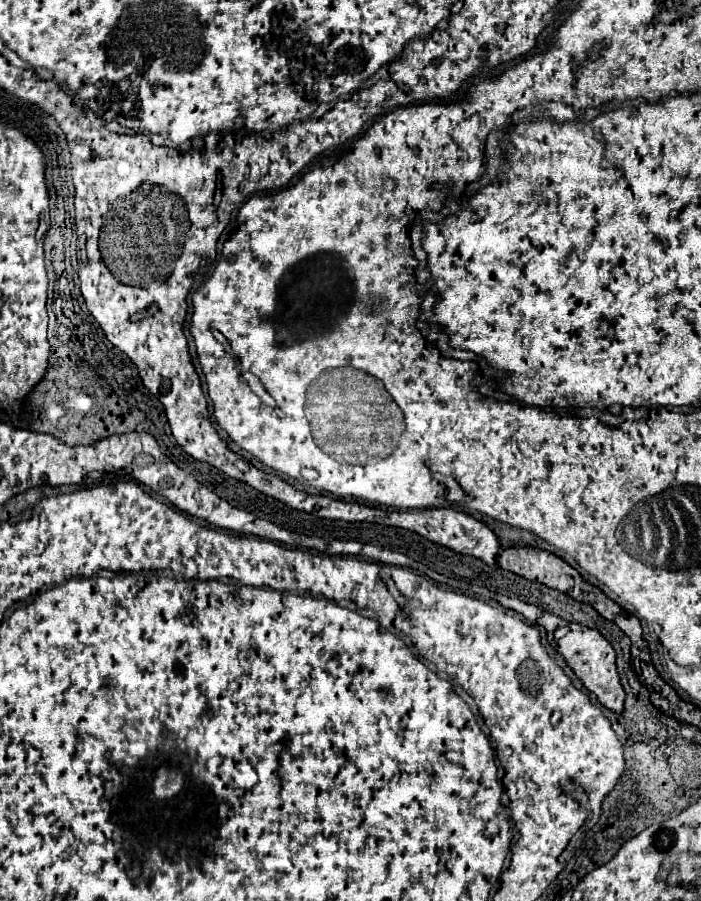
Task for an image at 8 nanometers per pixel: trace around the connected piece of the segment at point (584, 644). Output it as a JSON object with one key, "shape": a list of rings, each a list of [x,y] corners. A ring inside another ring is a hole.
{"shape":[[[570,624],[570,630],[564,638],[560,638],[558,644],[558,652],[564,656],[566,664],[574,670],[574,674],[582,680],[582,684],[596,694],[598,702],[610,710],[614,710],[616,714],[620,714],[624,710],[624,688],[620,684],[618,672],[616,672],[616,654],[614,648],[610,646],[610,642],[596,630],[590,630],[582,624]]]}

